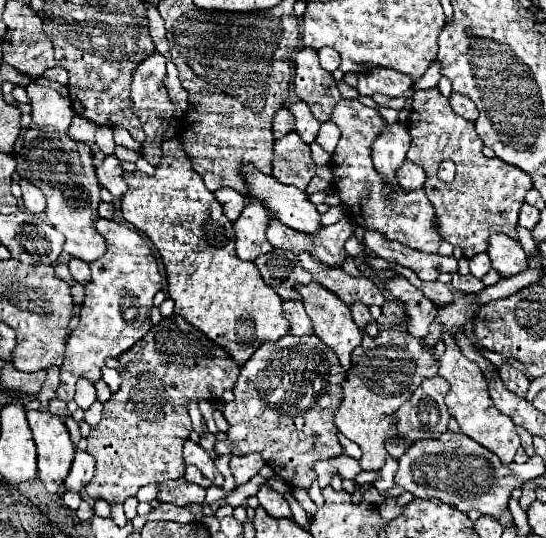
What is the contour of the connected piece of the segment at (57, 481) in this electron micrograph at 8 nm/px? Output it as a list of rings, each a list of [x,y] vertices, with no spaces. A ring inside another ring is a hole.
[[[27,410],[27,420],[37,446],[37,478],[45,484],[47,492],[57,494],[69,474],[75,446],[59,416]]]

